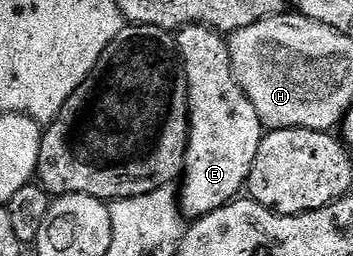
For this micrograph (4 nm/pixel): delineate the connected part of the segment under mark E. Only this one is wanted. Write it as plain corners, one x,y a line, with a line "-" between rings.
207,27
200,28
186,28
179,30
178,33
178,44
180,47
180,59
184,63
184,70
186,71
186,79
188,80
188,150
186,151
186,159
184,160
184,172
182,174
182,182
184,181
184,186
179,186
178,189
178,200
180,202
180,212
185,218
195,219
198,217
204,217
208,213
213,213
218,211
224,205
227,205
229,201
235,201
241,196
242,190
247,186
248,176
250,171
254,167
254,155
258,155
258,147
262,143
266,132
266,126
263,121
261,121
258,111
254,107
254,103
250,103
250,99
244,93
243,89
236,84
235,77
231,76
229,73
230,65
227,60
224,61
212,61
212,57
216,57
225,48
226,41
219,32
213,31

